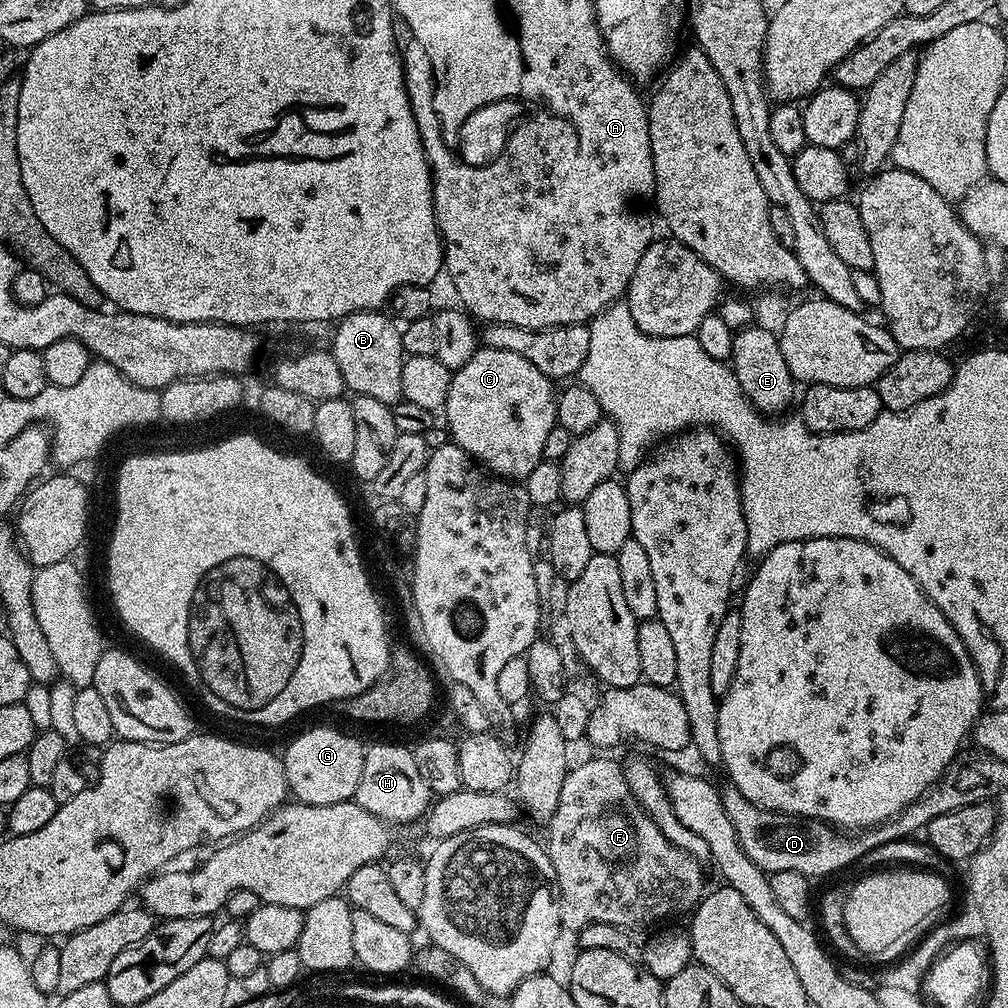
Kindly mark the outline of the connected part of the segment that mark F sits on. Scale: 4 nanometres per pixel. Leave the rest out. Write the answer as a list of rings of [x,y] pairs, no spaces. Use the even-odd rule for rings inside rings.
[[[584,760],[577,768],[569,767],[566,782],[562,782],[560,804],[546,828],[546,851],[556,875],[554,887],[560,902],[560,922],[572,934],[591,924],[609,924],[625,930],[644,928],[667,916],[695,909],[705,891],[701,861],[662,838],[662,832],[640,809],[634,794],[630,794],[621,765],[612,760]]]

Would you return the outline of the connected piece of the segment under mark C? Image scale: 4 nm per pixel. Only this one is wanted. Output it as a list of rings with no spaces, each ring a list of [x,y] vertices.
[[[477,347],[474,358],[466,362],[459,370],[452,373],[450,390],[444,403],[443,415],[448,415],[448,428],[452,431],[451,439],[465,454],[472,457],[477,465],[483,466],[489,473],[497,477],[522,482],[544,459],[542,446],[550,430],[557,427],[556,401],[557,389],[538,366],[526,362],[518,354],[510,354],[510,350],[494,350]]]

